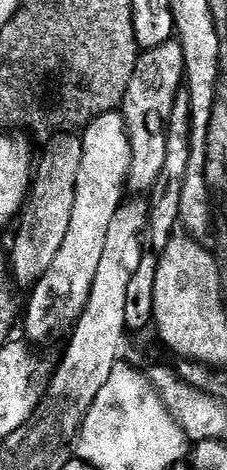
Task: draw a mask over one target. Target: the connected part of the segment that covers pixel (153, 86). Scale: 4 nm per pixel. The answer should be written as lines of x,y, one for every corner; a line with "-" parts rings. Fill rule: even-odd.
170,39
156,49
143,51
138,57
132,84
120,107
126,120
126,134
130,138
128,186
131,191
142,194
154,185
159,185
164,160
168,156
168,128
172,120
172,104
176,104
176,96
183,89
187,74
186,57
179,39

